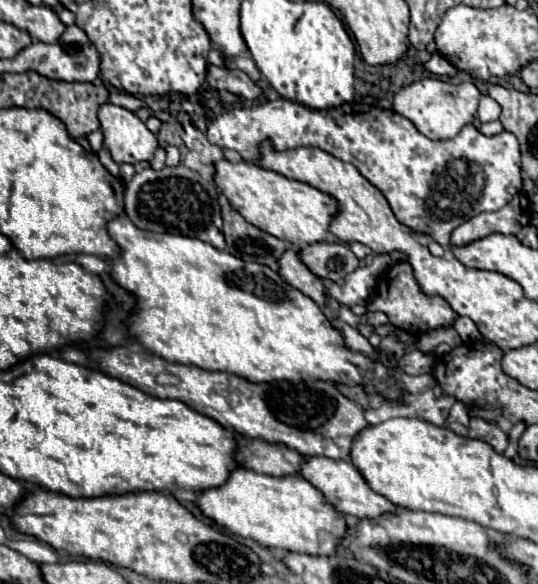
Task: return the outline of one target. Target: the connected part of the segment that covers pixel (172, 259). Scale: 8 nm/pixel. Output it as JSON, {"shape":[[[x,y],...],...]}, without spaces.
{"shape":[[[119,214],[107,226],[109,236],[119,244],[119,258],[109,260],[113,266],[113,280],[133,292],[139,300],[137,314],[129,320],[131,334],[157,356],[197,366],[209,372],[237,374],[249,382],[333,382],[345,386],[363,386],[367,394],[381,394],[391,404],[405,400],[401,382],[375,358],[349,350],[341,330],[333,328],[321,308],[295,286],[281,280],[281,276],[261,264],[243,262],[229,252],[217,250],[197,238],[155,234],[139,230],[127,214]]]}

